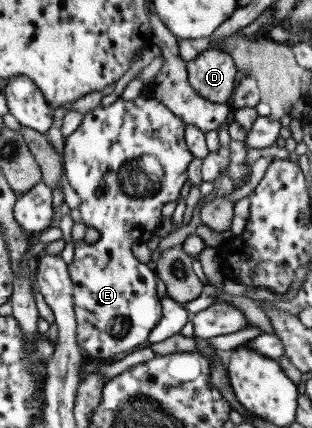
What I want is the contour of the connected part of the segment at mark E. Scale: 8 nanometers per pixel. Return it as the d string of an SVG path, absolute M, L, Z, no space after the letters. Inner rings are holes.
M146 95L134 100L119 98L109 106L89 110L79 127L66 138L63 150L66 178L80 197L78 208L82 221L86 227L93 226L100 231L100 238L94 244L76 241L73 260L67 264L73 284L77 343L85 356L108 360L122 352L136 351L162 316L153 266L138 261L131 248L132 244L146 241L155 233L162 218L162 207L180 196L188 179L188 164L195 156L185 141L185 121L158 99Z

